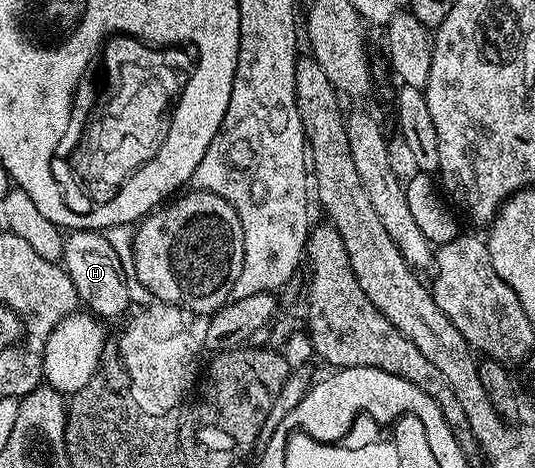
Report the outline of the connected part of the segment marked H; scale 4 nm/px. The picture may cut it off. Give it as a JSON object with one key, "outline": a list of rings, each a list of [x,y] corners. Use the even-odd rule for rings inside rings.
{"outline":[[[74,231],[64,238],[63,258],[61,266],[66,271],[68,277],[73,281],[73,289],[77,289],[79,302],[91,315],[100,320],[115,319],[118,315],[126,316],[128,314],[127,306],[131,303],[131,287],[127,284],[125,270],[121,261],[118,259],[118,253],[105,241],[103,235],[98,231]]]}

